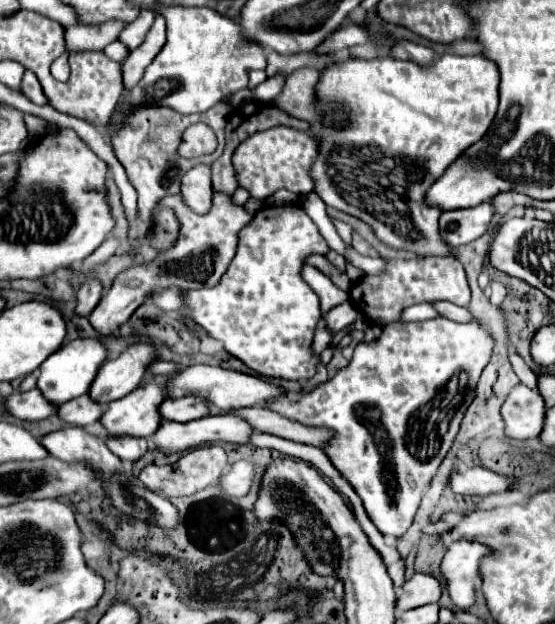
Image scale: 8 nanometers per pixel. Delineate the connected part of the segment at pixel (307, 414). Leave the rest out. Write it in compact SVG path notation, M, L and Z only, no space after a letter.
M436 317L416 323L388 323L376 341L358 343L352 361L338 369L330 381L320 383L316 389L300 395L300 399L276 399L272 411L298 423L308 423L308 427L328 427L336 431L336 439L324 447L324 453L354 487L380 533L400 537L412 525L424 491L448 455L464 413L476 395L476 383L492 359L492 353L494 337L478 319L456 323Z

